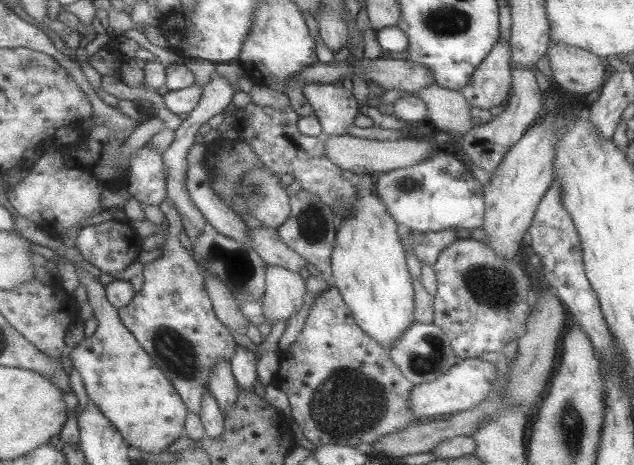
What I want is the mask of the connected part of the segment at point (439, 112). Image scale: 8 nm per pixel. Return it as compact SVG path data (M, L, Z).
M433 83L416 93L427 104L429 122L437 129L451 132L469 132L476 124L471 116L471 106L461 90L449 90Z

